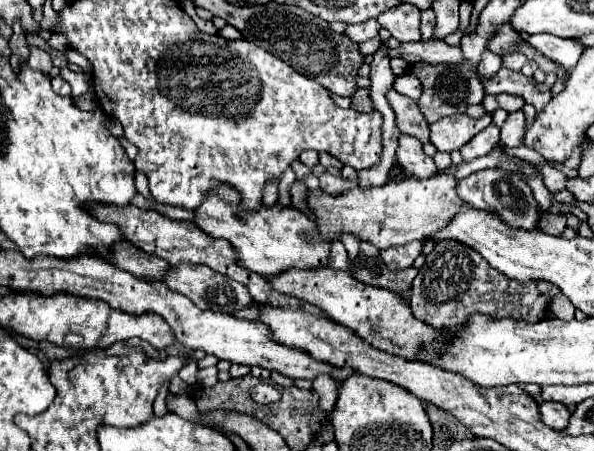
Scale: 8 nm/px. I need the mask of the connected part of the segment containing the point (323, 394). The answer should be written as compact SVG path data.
M321 376L321 378L313 380L313 388L319 394L319 410L323 410L329 416L333 412L337 396L339 396L337 382L333 382L333 378L329 378L329 376Z

